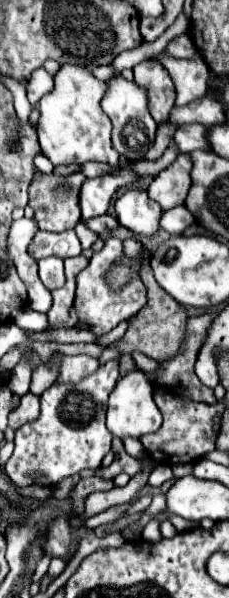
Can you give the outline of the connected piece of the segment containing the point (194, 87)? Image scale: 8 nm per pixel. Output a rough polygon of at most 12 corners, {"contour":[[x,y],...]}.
{"contour":[[159,53],[157,59],[177,87],[175,105],[207,95],[211,77],[205,61]]}

